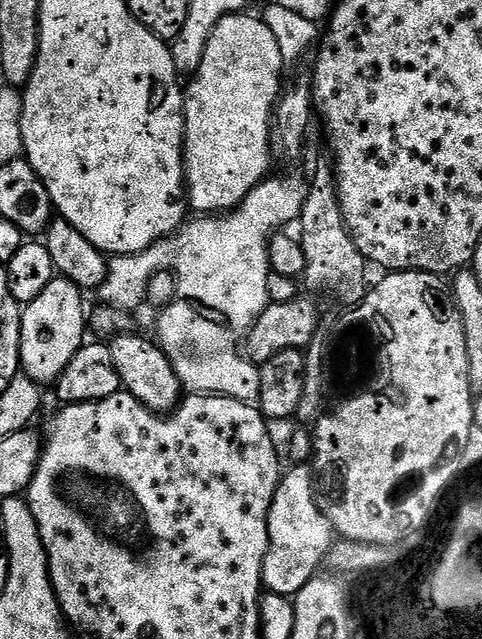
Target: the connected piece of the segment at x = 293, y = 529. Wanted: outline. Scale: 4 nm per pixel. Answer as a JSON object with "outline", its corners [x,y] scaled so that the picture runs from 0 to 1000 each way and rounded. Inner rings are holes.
{"outline":[[[631,729],[600,734],[583,748],[564,776],[564,790],[552,800],[556,859],[544,879],[544,905],[546,919],[556,926],[612,936],[627,917],[635,917],[635,911],[649,908],[666,894],[668,881],[693,850],[693,822],[660,787],[660,764],[649,740]]]}

